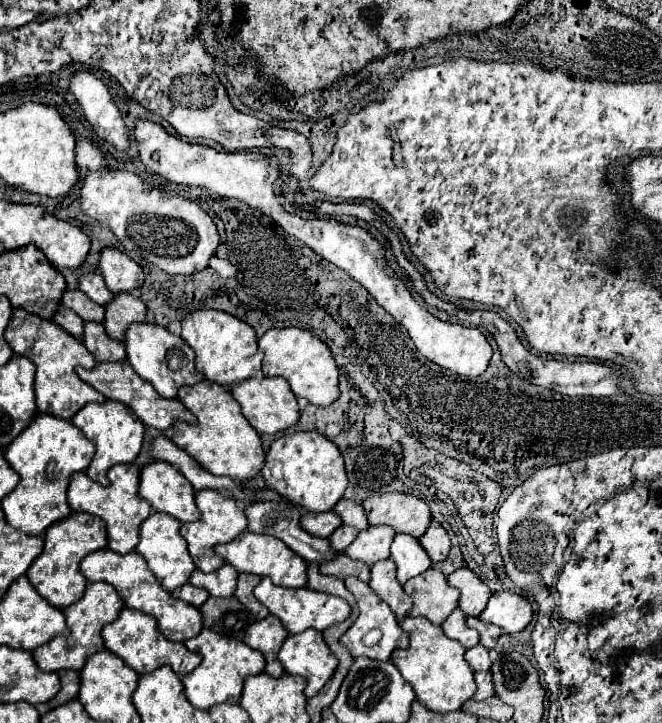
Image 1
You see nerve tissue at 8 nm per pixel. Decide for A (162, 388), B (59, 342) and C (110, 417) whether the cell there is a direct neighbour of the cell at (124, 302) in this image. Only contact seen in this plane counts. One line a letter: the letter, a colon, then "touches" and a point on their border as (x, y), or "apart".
A: touches (130, 324)
B: apart
C: apart

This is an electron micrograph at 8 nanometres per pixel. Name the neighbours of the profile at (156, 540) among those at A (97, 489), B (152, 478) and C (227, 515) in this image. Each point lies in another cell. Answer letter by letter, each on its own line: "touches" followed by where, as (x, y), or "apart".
A: touches (138, 529)
B: touches (168, 514)
C: touches (185, 541)

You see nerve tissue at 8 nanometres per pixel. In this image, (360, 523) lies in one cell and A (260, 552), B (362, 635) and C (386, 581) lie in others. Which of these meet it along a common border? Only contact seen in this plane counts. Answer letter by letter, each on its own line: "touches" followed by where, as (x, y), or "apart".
A: apart
B: apart
C: apart

